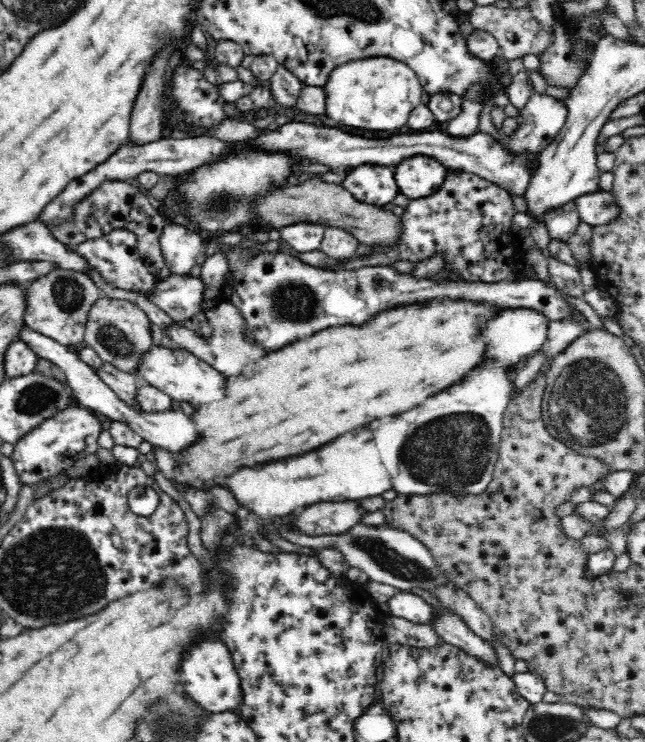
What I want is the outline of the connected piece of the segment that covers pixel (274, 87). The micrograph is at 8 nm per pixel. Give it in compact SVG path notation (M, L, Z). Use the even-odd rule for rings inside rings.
M279 64L270 78L273 103L278 103L282 110L294 108L303 85L303 82L286 66Z

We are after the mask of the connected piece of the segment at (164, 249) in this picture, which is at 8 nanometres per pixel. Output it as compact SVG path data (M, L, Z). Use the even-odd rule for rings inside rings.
M168 222L159 238L162 257L171 274L186 275L206 249L204 236L179 223Z

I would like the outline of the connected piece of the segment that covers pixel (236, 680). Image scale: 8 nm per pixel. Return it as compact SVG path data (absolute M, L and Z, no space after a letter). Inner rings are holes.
M208 638L208 642L202 642L200 646L196 646L184 662L186 664L184 664L181 687L198 703L200 708L214 714L234 713L240 715L245 700L242 681L224 643Z

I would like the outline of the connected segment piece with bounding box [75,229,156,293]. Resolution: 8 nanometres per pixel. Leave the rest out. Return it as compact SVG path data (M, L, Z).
M117 229L100 238L85 240L75 249L111 286L122 288L122 290L149 293L156 282L155 275L147 269L139 254L136 234L130 230Z

